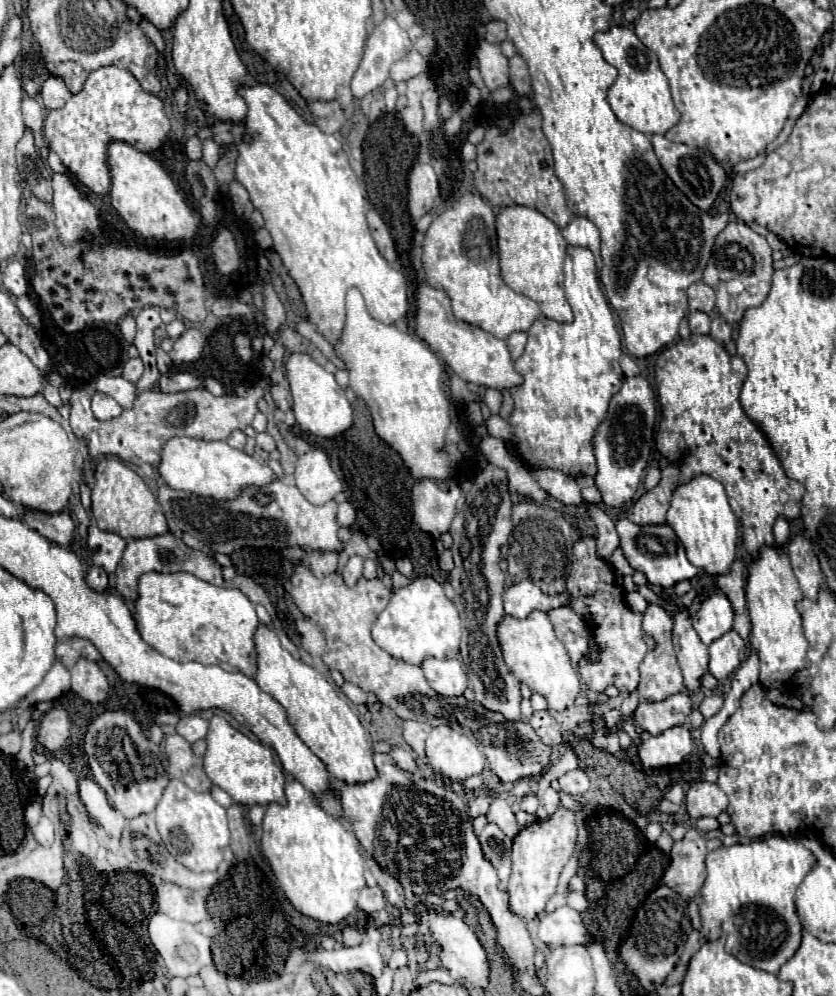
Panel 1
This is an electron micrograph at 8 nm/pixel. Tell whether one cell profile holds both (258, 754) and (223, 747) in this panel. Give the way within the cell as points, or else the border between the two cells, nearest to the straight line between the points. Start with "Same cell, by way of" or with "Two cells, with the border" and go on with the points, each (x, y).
Same cell, by way of (238, 744)

